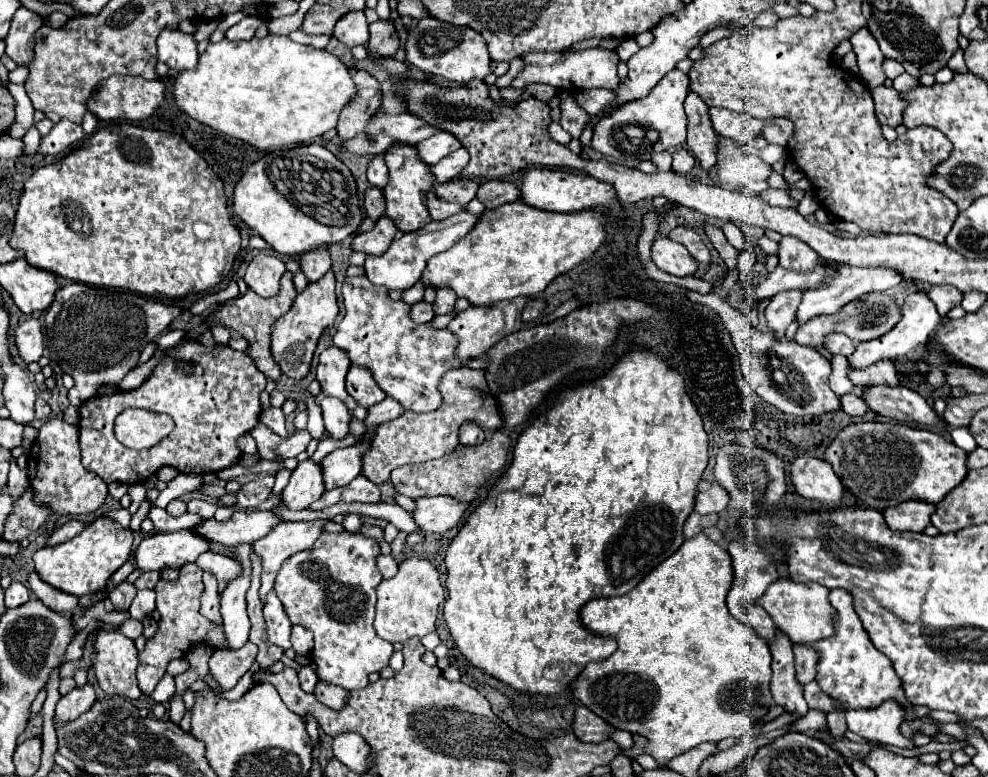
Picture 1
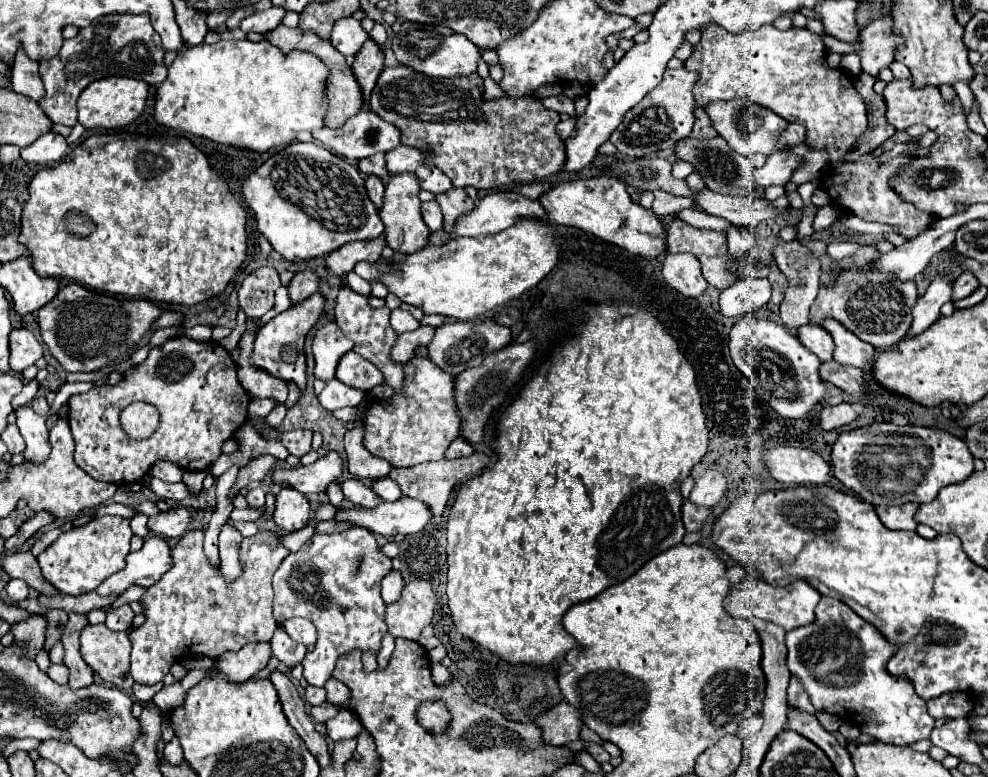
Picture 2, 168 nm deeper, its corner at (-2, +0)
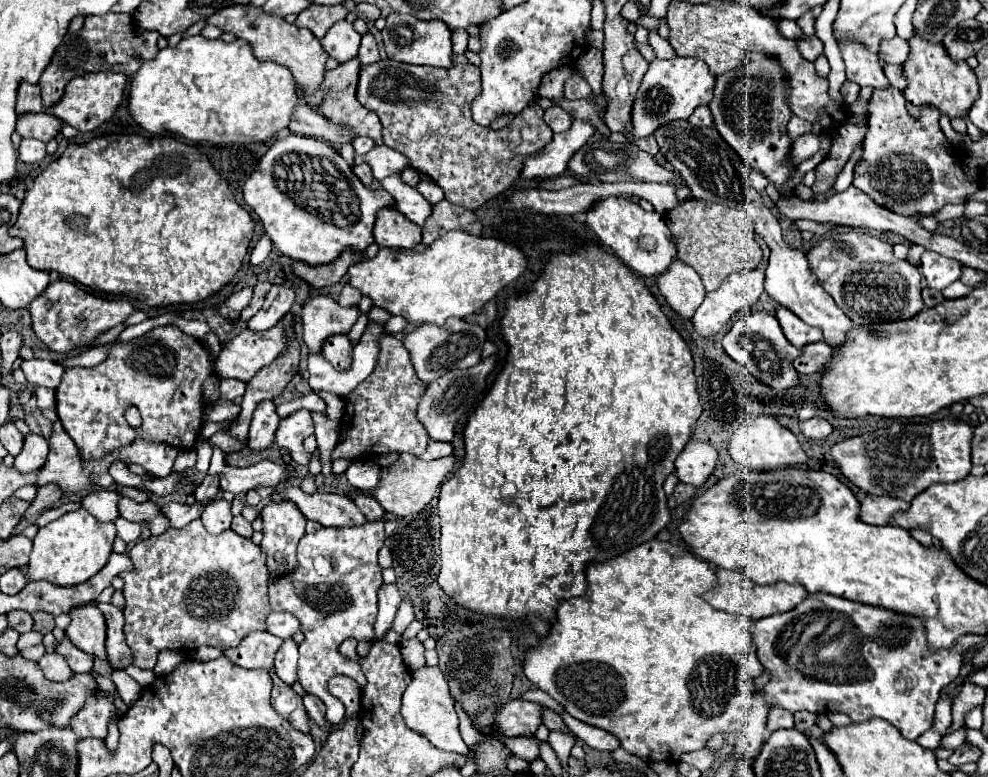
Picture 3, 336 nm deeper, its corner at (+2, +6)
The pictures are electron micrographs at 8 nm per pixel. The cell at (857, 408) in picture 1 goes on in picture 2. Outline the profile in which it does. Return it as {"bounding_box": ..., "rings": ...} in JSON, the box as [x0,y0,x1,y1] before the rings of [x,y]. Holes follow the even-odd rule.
{"bounding_box":[821,403,857,431],"rings":[[[839,403],[835,407],[825,407],[821,411],[821,427],[825,431],[839,429],[839,427],[843,427],[855,419],[857,419],[857,413],[849,403]]]}

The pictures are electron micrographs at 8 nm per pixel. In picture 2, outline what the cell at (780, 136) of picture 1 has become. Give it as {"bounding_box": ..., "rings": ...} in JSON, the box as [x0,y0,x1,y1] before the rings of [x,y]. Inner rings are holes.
{"bounding_box":[777,123,805,149],"rings":[[[789,123],[787,129],[783,131],[783,135],[779,137],[779,143],[777,143],[777,149],[793,149],[795,145],[803,143],[805,141],[805,127],[799,125],[799,123]]]}

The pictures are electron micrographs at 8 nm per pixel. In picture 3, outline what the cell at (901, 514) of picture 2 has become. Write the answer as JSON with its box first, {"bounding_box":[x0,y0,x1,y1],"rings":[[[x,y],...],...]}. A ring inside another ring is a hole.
{"bounding_box":[861,497,909,525],"rings":[[[863,497],[861,501],[861,521],[869,523],[869,525],[887,525],[891,523],[893,513],[897,511],[905,511],[909,507],[909,503],[899,501],[899,499],[891,499],[891,497]]]}

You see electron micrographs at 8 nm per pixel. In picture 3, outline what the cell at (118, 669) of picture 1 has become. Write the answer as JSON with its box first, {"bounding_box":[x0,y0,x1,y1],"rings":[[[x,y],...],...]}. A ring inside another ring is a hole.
{"bounding_box":[65,605,107,661],"rings":[[[79,605],[69,611],[71,623],[65,635],[81,651],[107,661],[105,653],[105,617],[97,605]]]}

